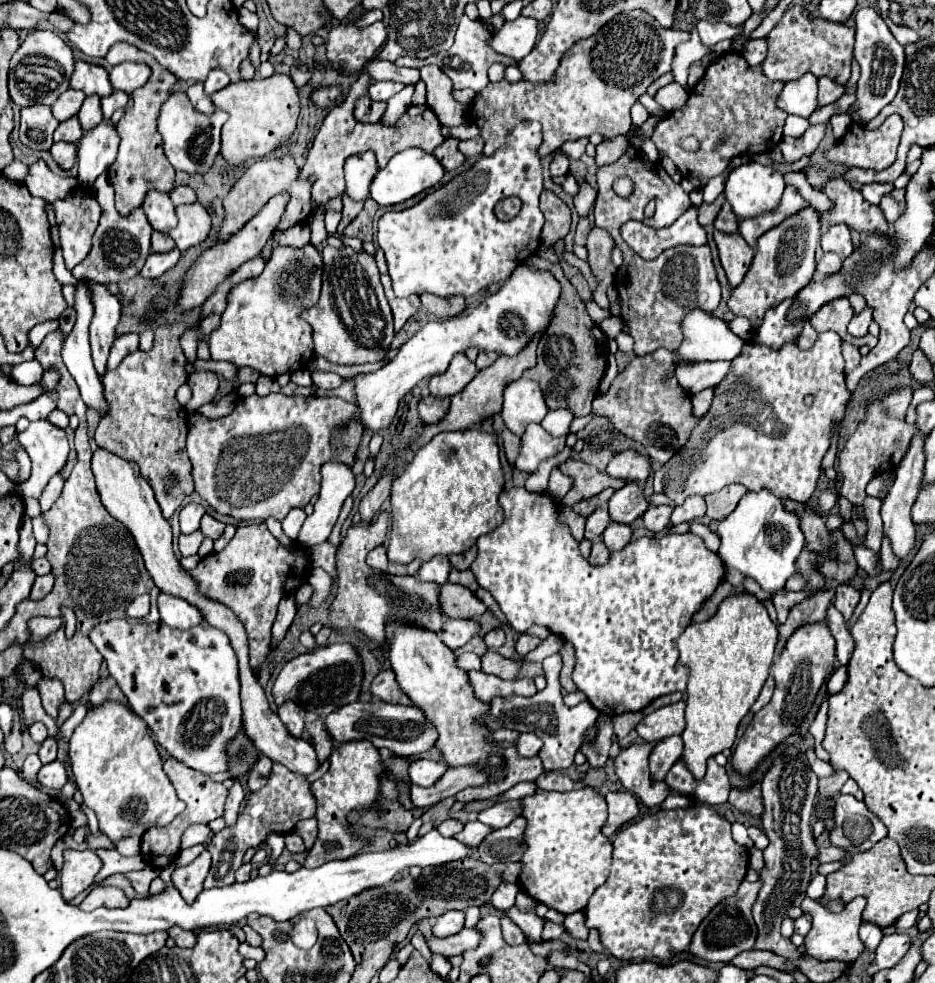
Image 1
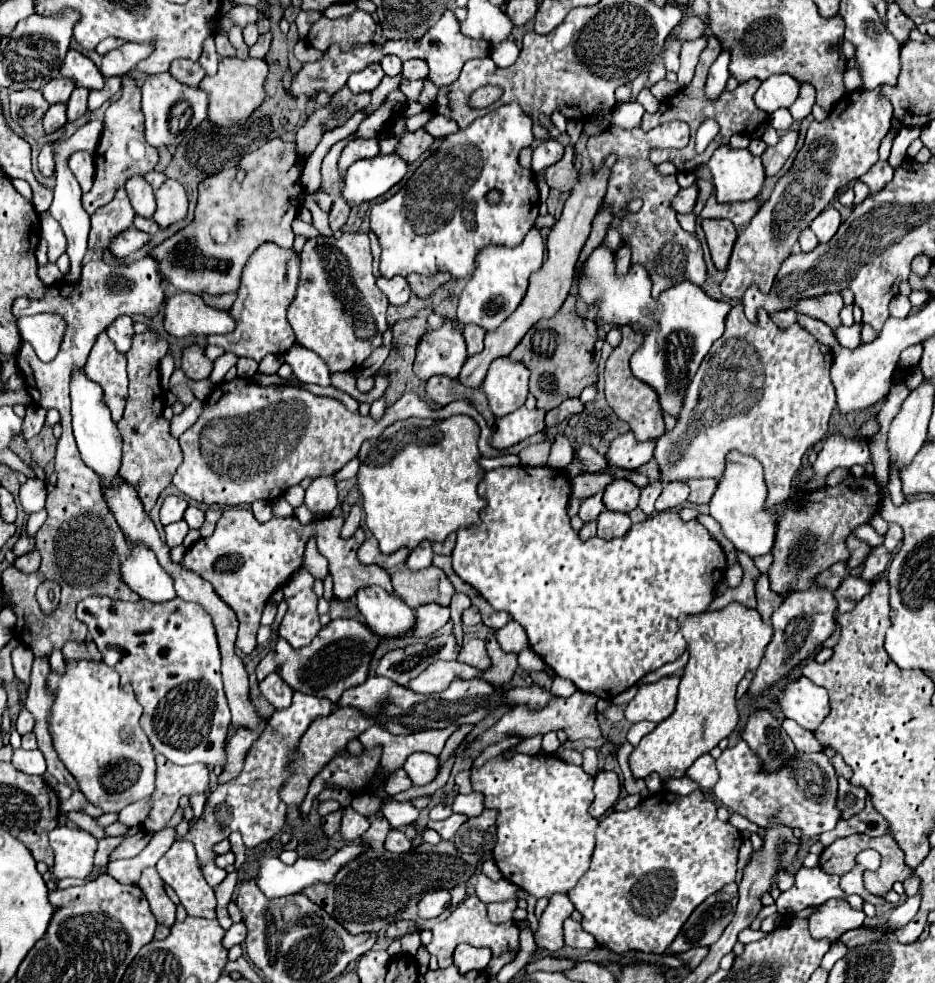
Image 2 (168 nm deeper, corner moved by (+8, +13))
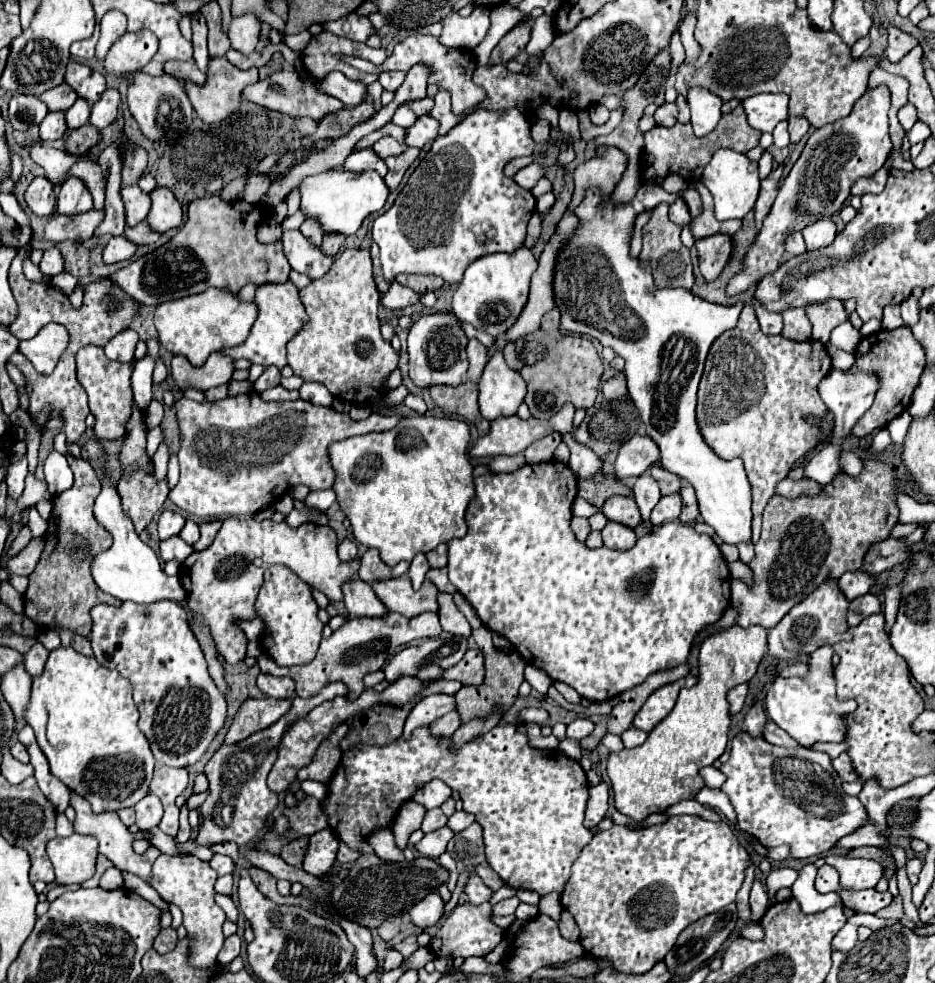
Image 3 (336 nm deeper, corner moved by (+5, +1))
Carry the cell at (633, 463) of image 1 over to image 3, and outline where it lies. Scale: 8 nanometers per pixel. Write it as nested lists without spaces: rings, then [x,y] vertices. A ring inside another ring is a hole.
[[[635,434],[619,448],[615,460],[615,474],[625,478],[637,478],[659,460],[659,448],[647,434]]]

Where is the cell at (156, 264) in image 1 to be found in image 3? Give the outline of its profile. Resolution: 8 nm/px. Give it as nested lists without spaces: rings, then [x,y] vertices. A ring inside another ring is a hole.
[[[121,234],[109,240],[109,244],[103,250],[103,260],[105,264],[115,264],[115,262],[129,260],[135,252],[137,252],[137,244],[127,242],[127,238]]]

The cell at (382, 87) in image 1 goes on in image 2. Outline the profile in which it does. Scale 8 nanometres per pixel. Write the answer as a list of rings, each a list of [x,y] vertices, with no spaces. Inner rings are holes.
[[[370,64],[370,66],[366,66],[364,70],[350,74],[346,86],[348,86],[354,94],[372,92],[372,90],[380,84],[382,78],[384,78],[384,72],[380,70],[380,64]]]

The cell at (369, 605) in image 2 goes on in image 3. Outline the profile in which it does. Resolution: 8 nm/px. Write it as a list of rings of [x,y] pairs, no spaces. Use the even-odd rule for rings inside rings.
[[[355,578],[353,582],[347,582],[343,586],[345,594],[345,608],[349,616],[353,618],[383,618],[389,614],[387,606],[375,596],[371,584],[363,582],[361,578]]]

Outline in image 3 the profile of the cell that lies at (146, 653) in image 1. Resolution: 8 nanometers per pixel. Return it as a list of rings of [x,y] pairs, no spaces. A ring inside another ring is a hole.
[[[169,600],[155,604],[123,602],[121,606],[97,604],[91,608],[89,614],[93,620],[91,646],[95,652],[95,660],[127,676],[127,680],[131,682],[133,698],[141,714],[139,730],[149,740],[155,760],[171,768],[187,768],[197,764],[225,726],[227,702],[207,672],[205,654],[189,628],[187,612],[183,610],[183,606]]]

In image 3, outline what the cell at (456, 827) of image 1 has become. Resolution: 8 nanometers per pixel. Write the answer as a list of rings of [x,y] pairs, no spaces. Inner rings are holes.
[[[433,808],[433,810],[427,810],[421,830],[423,832],[433,832],[433,830],[443,828],[445,824],[447,824],[447,816],[443,814],[443,810],[441,808]]]

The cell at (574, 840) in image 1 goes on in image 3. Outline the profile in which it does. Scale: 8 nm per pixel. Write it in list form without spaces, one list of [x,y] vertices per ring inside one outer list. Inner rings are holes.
[[[495,726],[479,740],[473,740],[455,752],[449,748],[449,738],[437,740],[429,734],[429,728],[415,730],[411,740],[399,738],[385,748],[361,746],[345,752],[329,782],[329,796],[323,800],[323,810],[329,814],[333,832],[339,832],[341,840],[349,848],[361,848],[371,832],[391,824],[395,812],[413,796],[417,786],[433,778],[441,778],[449,788],[457,790],[461,794],[463,808],[475,814],[477,822],[483,826],[487,862],[507,886],[515,890],[533,890],[539,896],[563,892],[567,878],[571,878],[571,866],[575,858],[579,858],[579,850],[583,850],[583,846],[593,838],[593,832],[583,826],[589,782],[579,762],[567,758],[559,750],[529,748],[527,738],[519,734],[515,726]]]

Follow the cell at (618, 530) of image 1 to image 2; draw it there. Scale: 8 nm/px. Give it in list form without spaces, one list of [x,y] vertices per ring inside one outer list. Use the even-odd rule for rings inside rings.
[[[604,510],[598,516],[598,536],[600,538],[614,538],[614,536],[624,536],[630,530],[632,522],[628,514],[620,514],[620,512],[610,512]]]

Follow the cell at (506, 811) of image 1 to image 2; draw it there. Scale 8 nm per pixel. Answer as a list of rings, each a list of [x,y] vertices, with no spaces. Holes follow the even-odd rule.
[[[472,792],[472,794],[468,794],[468,796],[458,794],[458,796],[454,798],[454,804],[452,804],[452,812],[464,814],[464,816],[468,816],[468,818],[480,814],[482,810],[484,810],[484,804],[482,804],[482,796],[480,796],[478,792]]]

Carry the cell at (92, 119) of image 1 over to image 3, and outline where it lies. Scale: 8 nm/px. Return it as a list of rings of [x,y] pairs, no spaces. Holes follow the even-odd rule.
[[[77,98],[77,102],[65,112],[67,116],[67,126],[71,130],[77,130],[79,126],[85,126],[89,122],[89,112],[91,112],[91,106],[87,104],[87,100],[83,98]]]

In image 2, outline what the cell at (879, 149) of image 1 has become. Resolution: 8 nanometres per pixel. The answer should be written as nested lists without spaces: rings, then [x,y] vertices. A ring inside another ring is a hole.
[[[882,88],[854,90],[844,94],[840,102],[830,110],[824,122],[812,122],[802,150],[796,154],[792,168],[780,176],[770,198],[760,206],[756,218],[740,230],[734,244],[726,278],[720,284],[720,292],[726,298],[742,298],[744,290],[758,284],[760,290],[770,290],[776,270],[796,244],[800,230],[832,204],[836,194],[850,182],[858,180],[878,162],[878,146],[890,130],[892,104],[882,96]]]

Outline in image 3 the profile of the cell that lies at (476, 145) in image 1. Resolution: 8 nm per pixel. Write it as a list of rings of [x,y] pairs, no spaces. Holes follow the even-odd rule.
[[[421,116],[415,122],[415,126],[407,128],[405,144],[423,148],[425,144],[431,144],[437,136],[439,136],[439,122],[435,122],[435,118],[431,118],[431,116]]]

